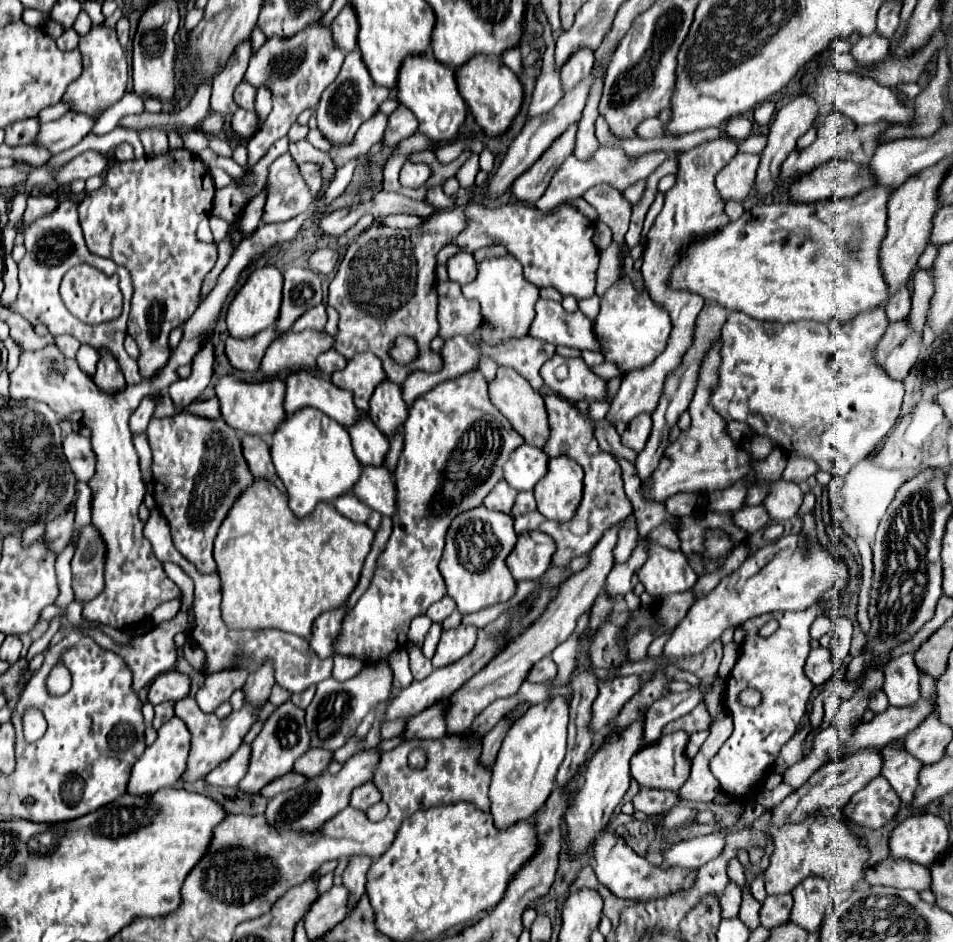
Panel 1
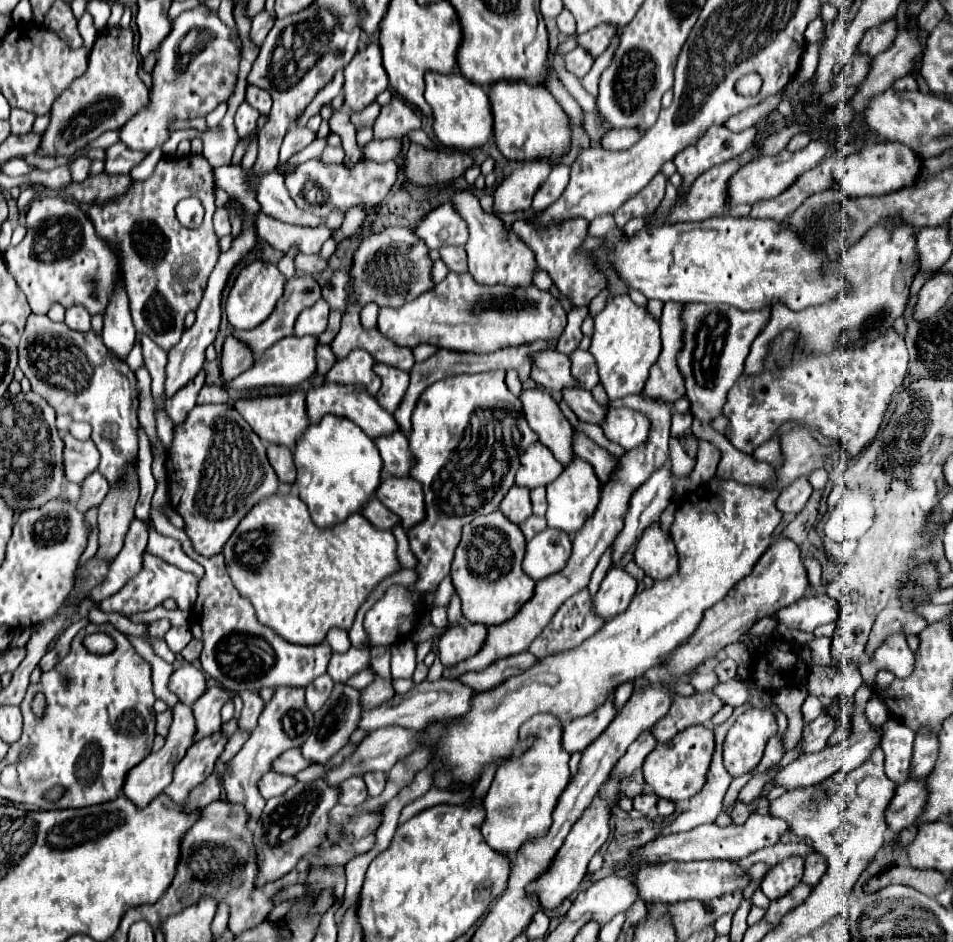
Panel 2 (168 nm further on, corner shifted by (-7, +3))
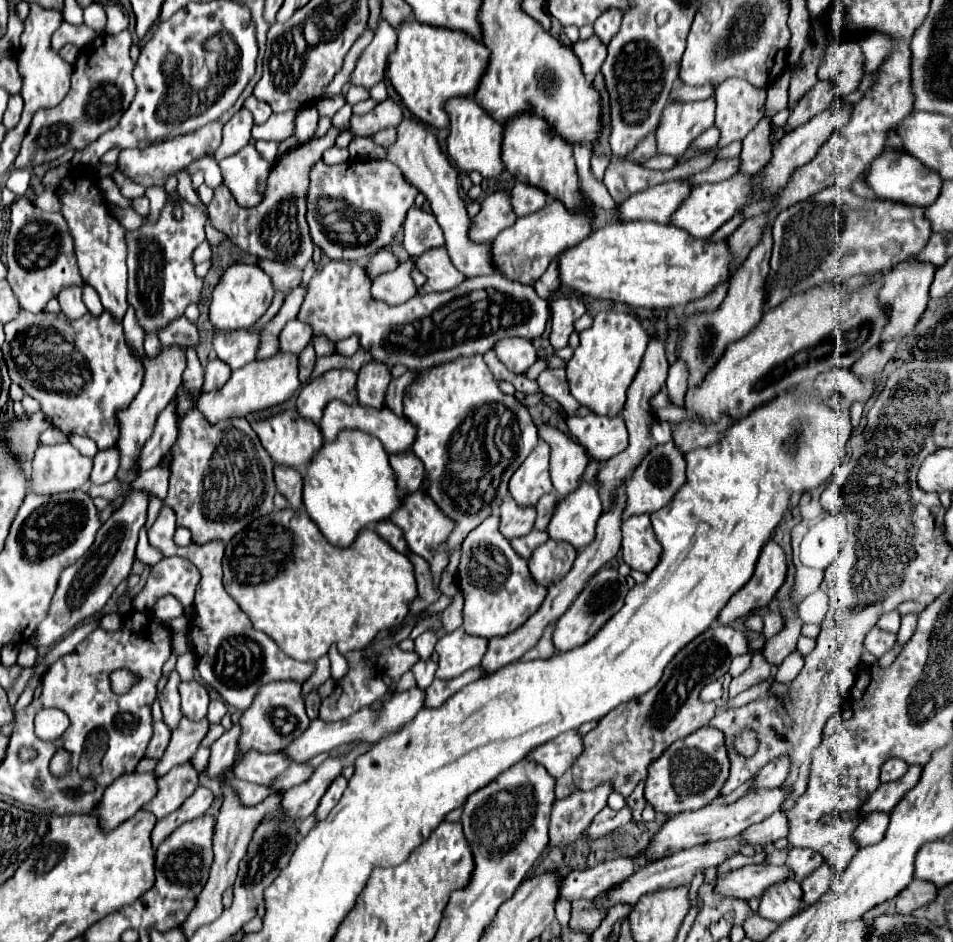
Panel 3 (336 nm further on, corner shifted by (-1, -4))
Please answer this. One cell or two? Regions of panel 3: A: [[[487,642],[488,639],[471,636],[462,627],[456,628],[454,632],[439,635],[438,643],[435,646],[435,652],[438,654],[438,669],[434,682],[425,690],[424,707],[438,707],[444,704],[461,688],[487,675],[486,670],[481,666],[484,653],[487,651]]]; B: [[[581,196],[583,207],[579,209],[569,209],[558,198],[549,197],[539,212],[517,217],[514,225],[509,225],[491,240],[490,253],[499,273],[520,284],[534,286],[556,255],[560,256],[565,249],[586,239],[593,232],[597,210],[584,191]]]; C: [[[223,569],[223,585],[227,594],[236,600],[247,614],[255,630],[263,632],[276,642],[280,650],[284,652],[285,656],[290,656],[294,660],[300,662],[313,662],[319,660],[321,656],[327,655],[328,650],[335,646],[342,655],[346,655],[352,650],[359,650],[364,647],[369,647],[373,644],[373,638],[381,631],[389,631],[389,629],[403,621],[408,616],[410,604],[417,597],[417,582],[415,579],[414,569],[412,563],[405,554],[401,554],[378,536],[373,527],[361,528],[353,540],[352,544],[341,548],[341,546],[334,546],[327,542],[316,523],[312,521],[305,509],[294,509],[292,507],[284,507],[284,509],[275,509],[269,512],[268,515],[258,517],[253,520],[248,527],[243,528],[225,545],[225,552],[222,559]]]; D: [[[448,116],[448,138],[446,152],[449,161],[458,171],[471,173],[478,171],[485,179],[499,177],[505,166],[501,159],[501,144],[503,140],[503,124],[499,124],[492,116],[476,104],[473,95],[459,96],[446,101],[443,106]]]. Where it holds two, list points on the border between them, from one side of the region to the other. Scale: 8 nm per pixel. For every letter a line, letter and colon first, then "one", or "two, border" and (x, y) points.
A: two, border (480, 665), (468, 668), (462, 674), (452, 679), (435, 679)
B: one
C: one
D: one

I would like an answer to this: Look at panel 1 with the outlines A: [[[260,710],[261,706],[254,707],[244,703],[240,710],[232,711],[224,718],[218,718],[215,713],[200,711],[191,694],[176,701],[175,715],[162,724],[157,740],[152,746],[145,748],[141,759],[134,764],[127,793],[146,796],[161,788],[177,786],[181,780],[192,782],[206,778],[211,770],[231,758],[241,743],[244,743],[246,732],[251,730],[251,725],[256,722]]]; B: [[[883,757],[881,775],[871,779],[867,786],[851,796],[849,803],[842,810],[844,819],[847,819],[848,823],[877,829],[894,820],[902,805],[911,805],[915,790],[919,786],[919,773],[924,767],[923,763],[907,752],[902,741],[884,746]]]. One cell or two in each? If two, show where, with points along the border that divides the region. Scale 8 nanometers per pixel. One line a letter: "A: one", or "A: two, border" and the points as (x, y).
A: two, border (175, 715), (186, 725), (190, 737), (190, 749), (182, 779)
B: two, border (882, 774), (898, 795), (902, 804)

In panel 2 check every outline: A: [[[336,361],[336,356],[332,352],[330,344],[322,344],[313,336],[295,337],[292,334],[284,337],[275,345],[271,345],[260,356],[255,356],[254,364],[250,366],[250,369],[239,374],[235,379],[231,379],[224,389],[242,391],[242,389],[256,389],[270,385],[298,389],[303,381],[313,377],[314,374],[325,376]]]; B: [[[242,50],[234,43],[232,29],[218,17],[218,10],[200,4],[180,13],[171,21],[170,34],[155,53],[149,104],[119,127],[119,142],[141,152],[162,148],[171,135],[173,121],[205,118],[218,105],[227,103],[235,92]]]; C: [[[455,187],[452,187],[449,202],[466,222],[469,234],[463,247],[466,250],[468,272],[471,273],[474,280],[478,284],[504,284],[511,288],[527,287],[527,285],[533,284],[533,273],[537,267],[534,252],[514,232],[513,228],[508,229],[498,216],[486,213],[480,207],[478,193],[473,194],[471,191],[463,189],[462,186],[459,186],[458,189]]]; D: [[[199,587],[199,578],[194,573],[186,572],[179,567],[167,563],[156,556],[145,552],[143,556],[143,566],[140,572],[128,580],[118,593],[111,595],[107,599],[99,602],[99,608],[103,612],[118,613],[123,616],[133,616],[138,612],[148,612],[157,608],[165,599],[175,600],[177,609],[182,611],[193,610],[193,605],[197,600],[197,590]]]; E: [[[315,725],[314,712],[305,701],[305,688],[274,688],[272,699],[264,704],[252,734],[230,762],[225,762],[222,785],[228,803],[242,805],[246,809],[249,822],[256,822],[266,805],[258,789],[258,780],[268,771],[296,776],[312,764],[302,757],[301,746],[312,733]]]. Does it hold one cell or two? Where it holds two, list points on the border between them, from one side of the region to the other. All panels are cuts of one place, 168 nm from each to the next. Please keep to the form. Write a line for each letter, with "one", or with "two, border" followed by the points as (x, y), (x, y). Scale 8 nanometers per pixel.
A: two, border (319, 342), (314, 348), (315, 373)
B: one
C: one
D: one
E: two, border (300, 748), (292, 747), (282, 752), (270, 765), (271, 770)

